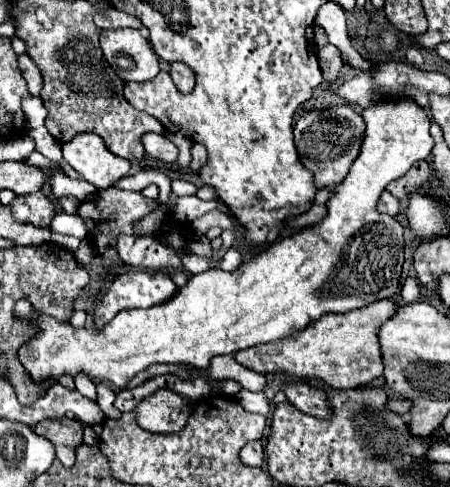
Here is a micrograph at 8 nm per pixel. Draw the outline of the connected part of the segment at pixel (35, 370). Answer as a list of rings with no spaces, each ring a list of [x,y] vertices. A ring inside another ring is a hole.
[[[402,98],[402,102],[376,102],[374,106],[368,106],[362,116],[366,122],[366,138],[360,156],[352,164],[344,182],[336,186],[334,196],[326,204],[328,216],[320,224],[300,230],[294,236],[284,236],[266,252],[244,262],[236,272],[208,270],[192,276],[188,284],[164,304],[148,310],[122,310],[122,314],[108,322],[100,332],[96,328],[74,330],[70,324],[48,316],[38,318],[38,336],[20,346],[20,362],[30,372],[32,380],[42,382],[48,376],[60,378],[62,374],[74,376],[78,372],[86,372],[90,378],[110,382],[114,388],[122,390],[140,370],[152,364],[184,362],[204,370],[210,364],[210,358],[218,354],[232,354],[254,344],[280,340],[306,328],[322,314],[348,312],[382,298],[392,298],[400,286],[404,264],[402,224],[388,214],[380,214],[376,210],[376,202],[392,180],[406,174],[414,162],[428,158],[434,142],[428,132],[428,112],[416,102],[410,102],[410,98]]]

